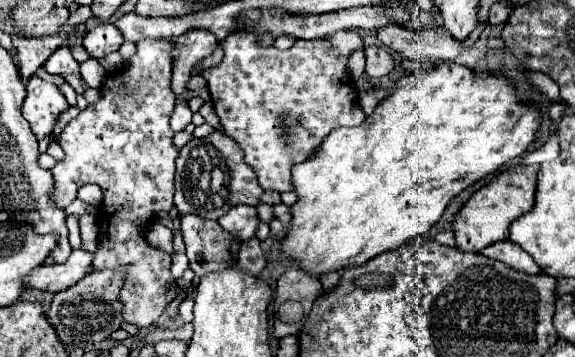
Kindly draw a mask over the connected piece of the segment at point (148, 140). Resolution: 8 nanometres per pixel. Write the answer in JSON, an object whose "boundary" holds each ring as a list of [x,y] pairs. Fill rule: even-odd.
{"boundary":[[[165,39],[139,41],[137,53],[125,63],[125,67],[121,71],[111,73],[105,79],[101,87],[101,99],[95,105],[89,105],[85,111],[81,111],[73,121],[69,121],[67,127],[61,131],[61,135],[55,139],[65,151],[65,159],[51,169],[55,177],[55,189],[51,197],[61,207],[67,207],[73,199],[77,199],[79,187],[87,183],[95,183],[101,187],[103,203],[98,215],[99,236],[97,250],[93,255],[93,269],[103,271],[103,269],[127,267],[123,275],[123,287],[119,291],[119,301],[123,303],[123,319],[137,327],[153,325],[161,317],[165,307],[179,293],[177,283],[169,271],[171,255],[151,247],[145,240],[151,219],[157,213],[169,211],[173,207],[173,175],[175,175],[175,159],[179,157],[179,149],[173,145],[175,133],[169,127],[169,119],[177,101],[169,87],[171,85],[171,57],[169,57],[171,49],[173,49],[173,43]]]}

